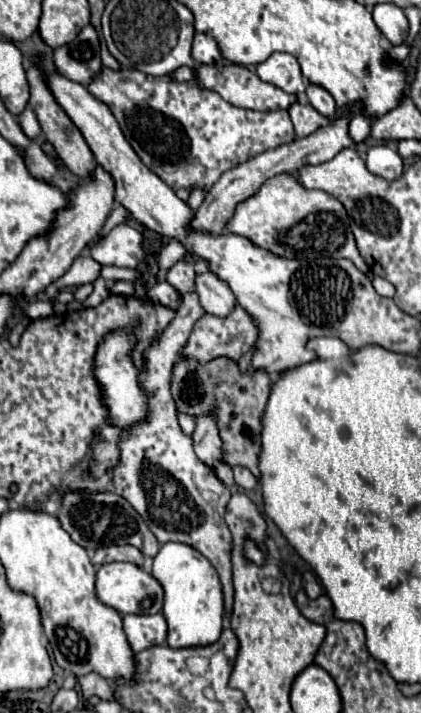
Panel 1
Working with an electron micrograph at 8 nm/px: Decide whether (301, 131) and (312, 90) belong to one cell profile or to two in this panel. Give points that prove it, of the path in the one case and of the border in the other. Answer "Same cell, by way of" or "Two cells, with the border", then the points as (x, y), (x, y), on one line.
Two cells, with the border (305, 100), (318, 113), (328, 117), (330, 120)

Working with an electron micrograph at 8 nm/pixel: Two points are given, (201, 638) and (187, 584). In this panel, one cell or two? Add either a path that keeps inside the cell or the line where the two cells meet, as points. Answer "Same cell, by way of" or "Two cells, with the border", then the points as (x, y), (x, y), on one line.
Same cell, by way of (199, 631)

